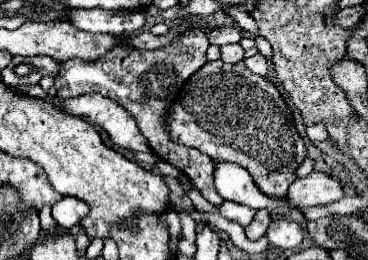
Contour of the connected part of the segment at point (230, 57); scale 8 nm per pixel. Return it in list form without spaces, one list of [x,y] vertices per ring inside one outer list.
[[[240,43],[222,45],[220,53],[222,53],[222,61],[226,61],[226,63],[238,63],[238,61],[244,59],[244,49],[242,49]]]

